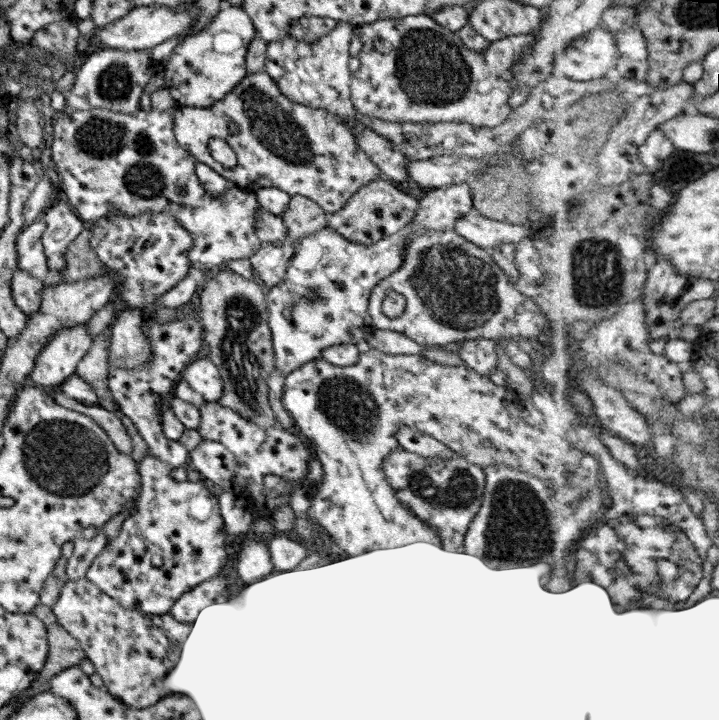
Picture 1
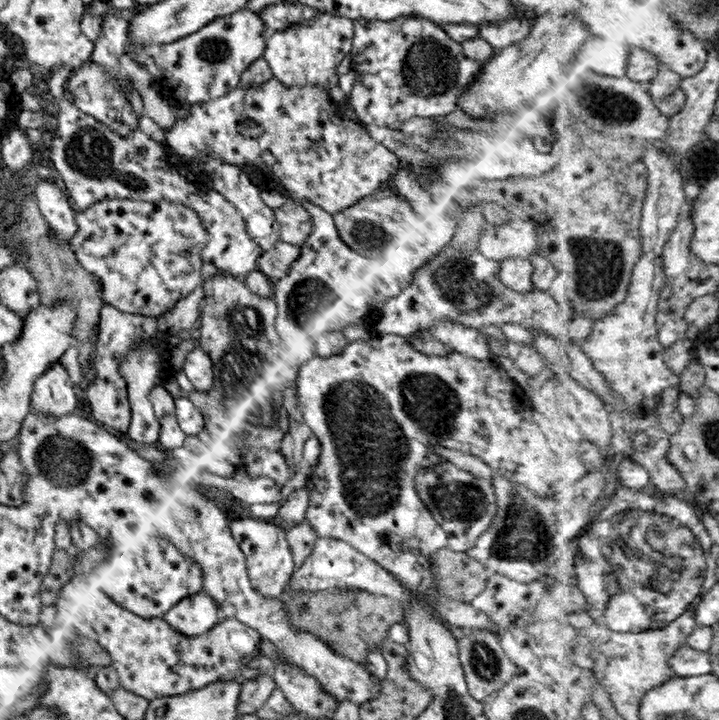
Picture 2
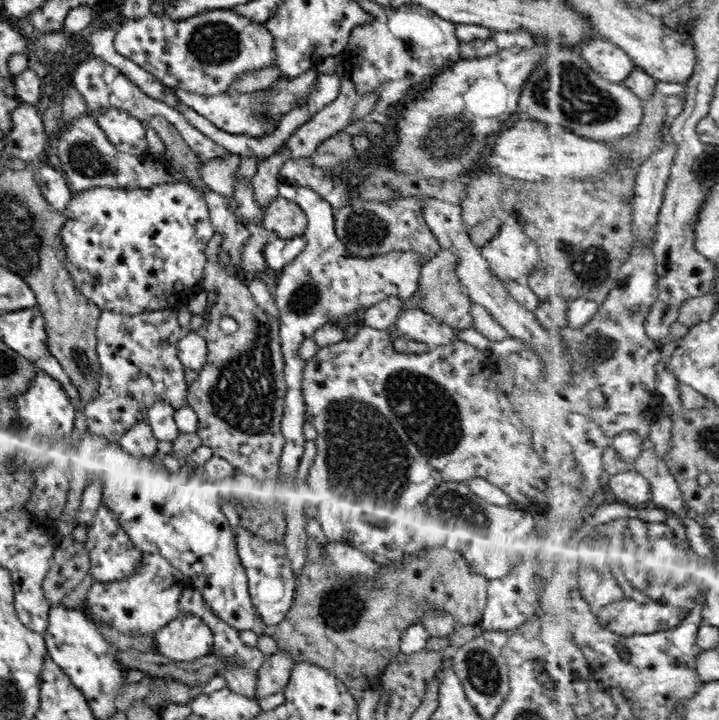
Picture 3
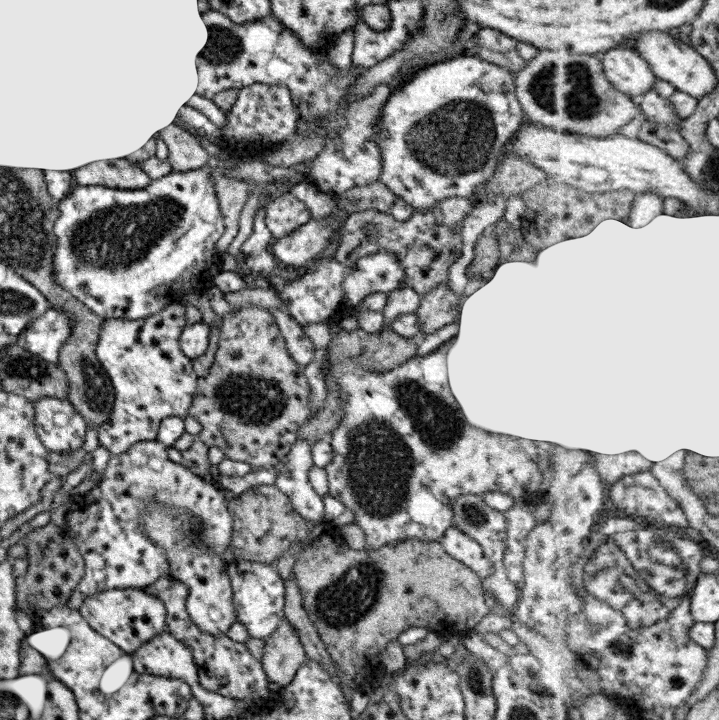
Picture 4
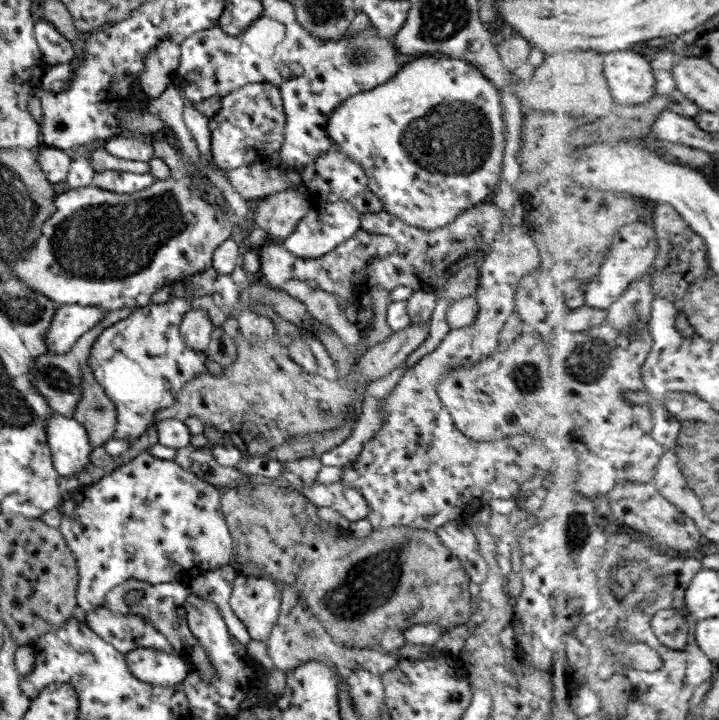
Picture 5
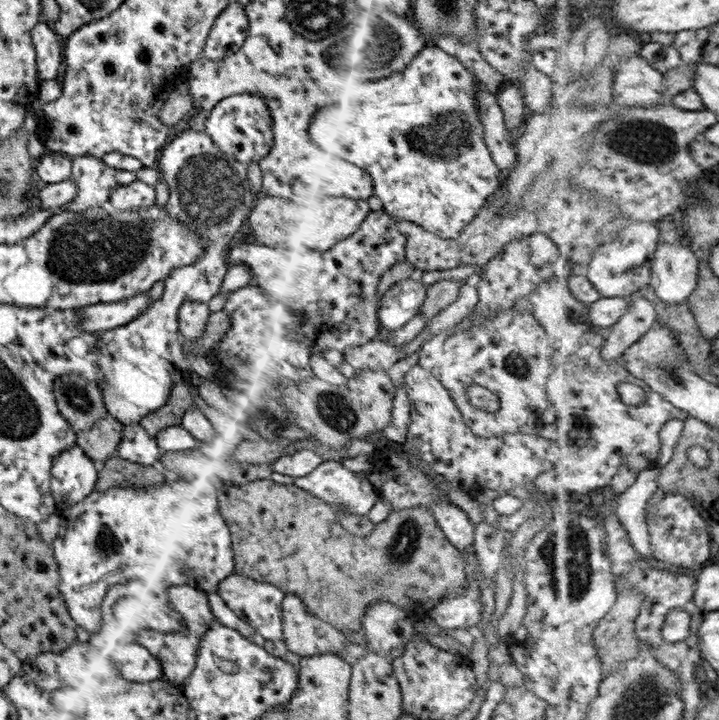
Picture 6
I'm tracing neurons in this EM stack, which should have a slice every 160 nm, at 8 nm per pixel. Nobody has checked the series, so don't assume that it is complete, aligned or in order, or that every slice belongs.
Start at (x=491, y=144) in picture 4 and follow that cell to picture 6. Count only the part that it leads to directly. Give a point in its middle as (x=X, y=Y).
(x=417, y=134)

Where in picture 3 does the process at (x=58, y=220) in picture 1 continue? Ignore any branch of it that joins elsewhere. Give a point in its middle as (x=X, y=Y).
(x=51, y=185)

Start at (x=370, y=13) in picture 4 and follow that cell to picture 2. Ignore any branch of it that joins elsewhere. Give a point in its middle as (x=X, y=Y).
(x=306, y=55)

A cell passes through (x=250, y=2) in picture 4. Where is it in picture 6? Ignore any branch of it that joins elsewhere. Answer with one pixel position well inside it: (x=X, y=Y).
(x=228, y=33)

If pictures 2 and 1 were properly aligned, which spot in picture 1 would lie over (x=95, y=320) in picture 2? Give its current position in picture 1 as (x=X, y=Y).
(x=98, y=316)

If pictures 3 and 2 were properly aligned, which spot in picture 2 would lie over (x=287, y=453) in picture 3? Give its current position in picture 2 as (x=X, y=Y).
(x=296, y=450)

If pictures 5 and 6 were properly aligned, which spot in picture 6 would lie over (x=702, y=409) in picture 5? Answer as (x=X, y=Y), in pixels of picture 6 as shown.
(x=704, y=404)

